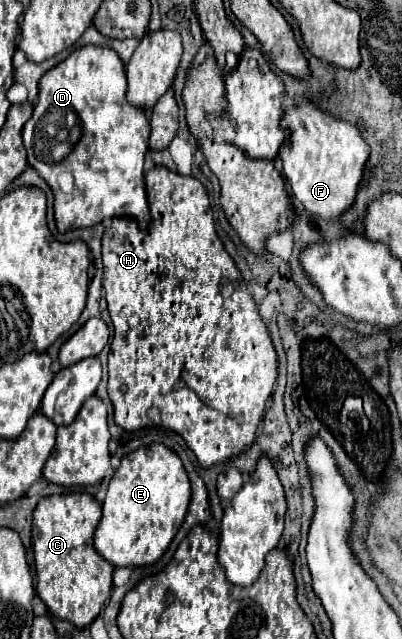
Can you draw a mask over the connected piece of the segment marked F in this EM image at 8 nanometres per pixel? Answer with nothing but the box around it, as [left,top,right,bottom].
[279,104,369,220]

